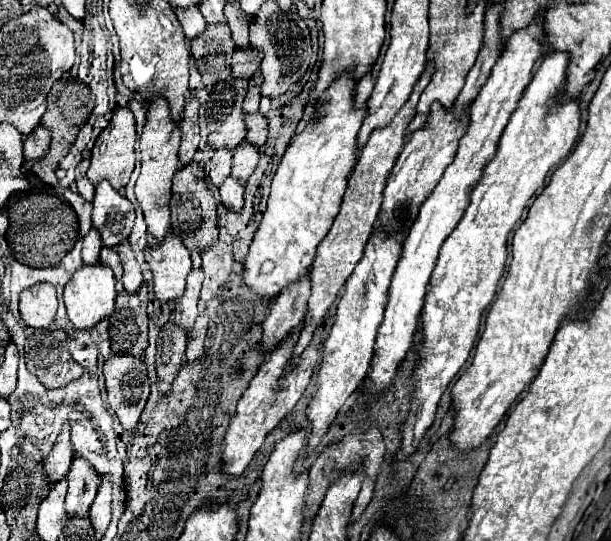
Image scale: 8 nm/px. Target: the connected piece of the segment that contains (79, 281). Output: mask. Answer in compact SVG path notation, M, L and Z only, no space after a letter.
M101 264L95 266L81 266L79 272L71 278L71 284L67 284L63 292L63 302L69 314L69 320L73 322L75 330L89 330L97 322L109 318L115 308L115 276L109 268L103 268Z

